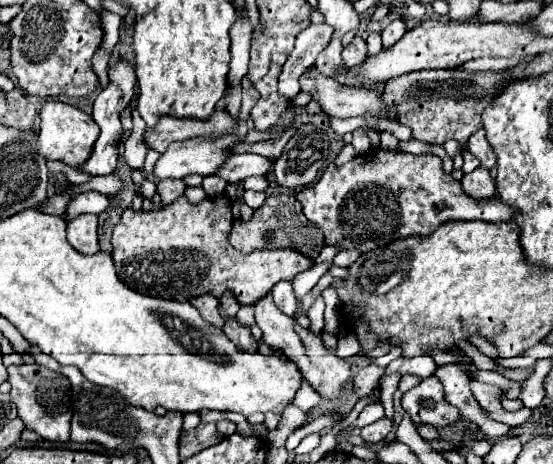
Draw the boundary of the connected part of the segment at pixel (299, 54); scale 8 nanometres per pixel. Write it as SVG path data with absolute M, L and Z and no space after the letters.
M310 24L308 28L304 28L294 44L294 54L288 56L284 70L280 74L280 82L278 82L278 92L286 98L294 98L300 92L298 86L298 76L314 66L318 54L330 44L332 38L332 28L328 24Z

